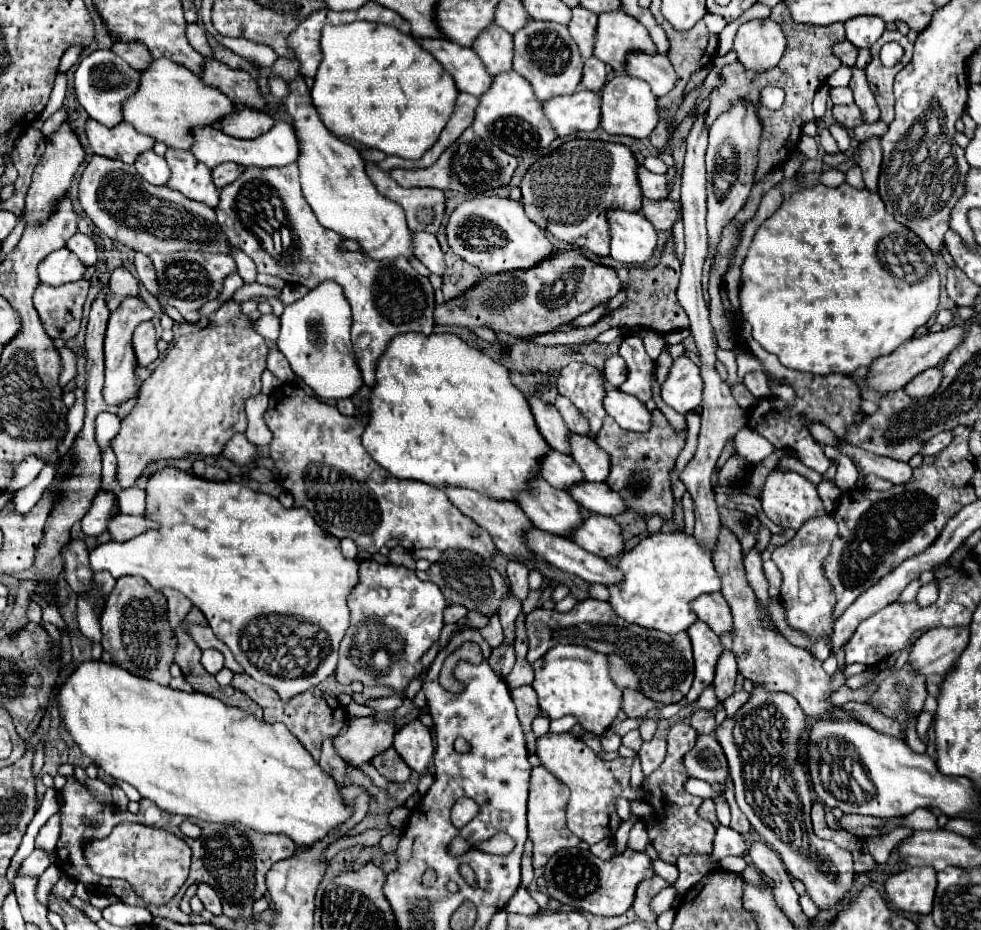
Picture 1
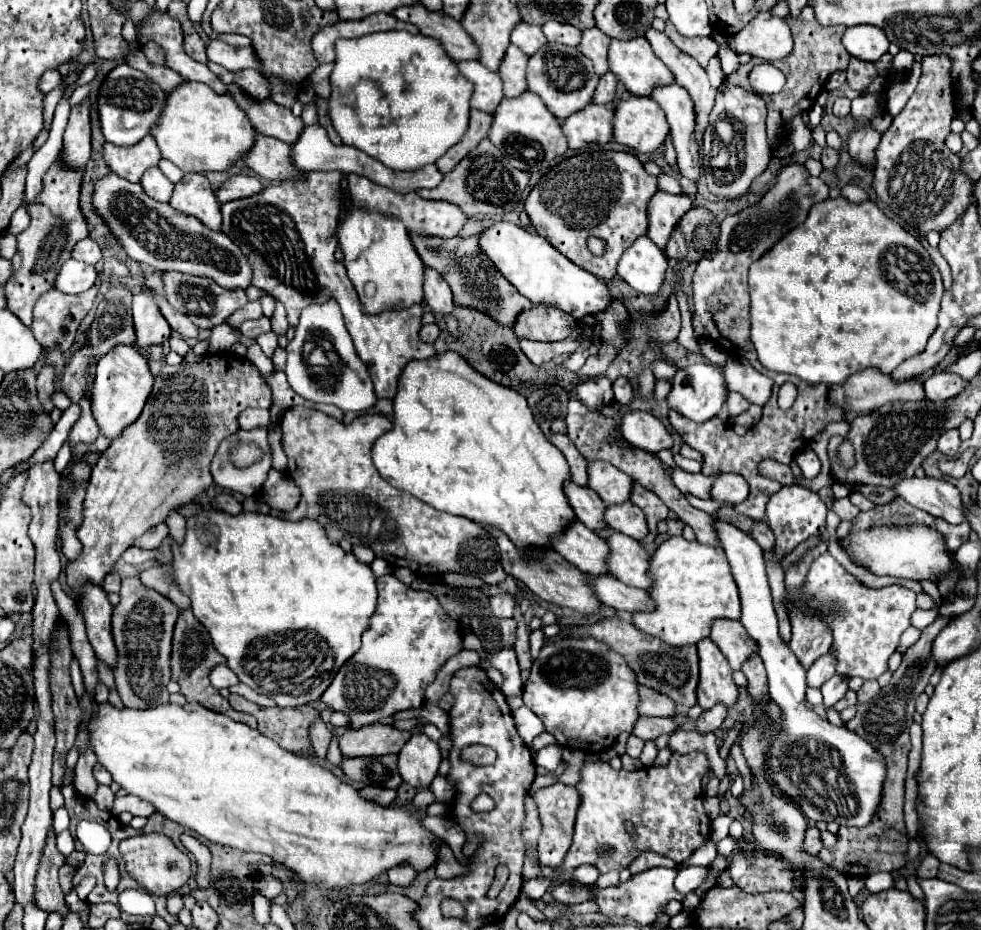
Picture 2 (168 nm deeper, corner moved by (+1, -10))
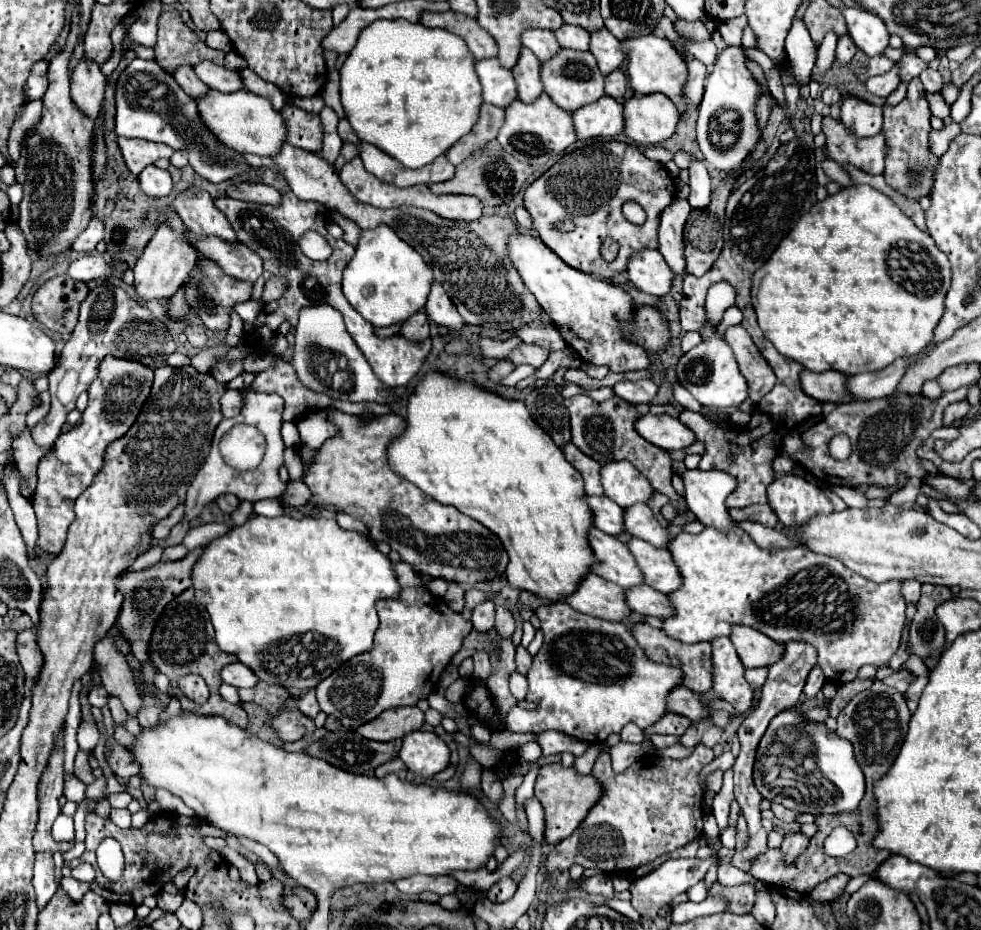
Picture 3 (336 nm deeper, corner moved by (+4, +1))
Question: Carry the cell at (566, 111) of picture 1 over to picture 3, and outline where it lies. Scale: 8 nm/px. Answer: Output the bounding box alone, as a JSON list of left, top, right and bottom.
[572,97,624,141]

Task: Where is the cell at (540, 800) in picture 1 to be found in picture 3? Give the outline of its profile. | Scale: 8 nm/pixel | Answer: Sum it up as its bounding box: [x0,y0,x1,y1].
[536,763,602,843]

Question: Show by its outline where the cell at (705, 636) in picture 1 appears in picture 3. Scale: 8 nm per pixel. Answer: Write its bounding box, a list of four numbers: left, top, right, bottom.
[712,637,754,713]

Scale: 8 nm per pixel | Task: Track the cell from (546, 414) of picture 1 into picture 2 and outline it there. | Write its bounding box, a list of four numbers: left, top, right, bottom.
[551,434,587,486]

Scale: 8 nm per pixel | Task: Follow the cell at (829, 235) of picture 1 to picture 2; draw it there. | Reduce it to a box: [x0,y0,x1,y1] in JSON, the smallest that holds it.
[749,196,943,384]

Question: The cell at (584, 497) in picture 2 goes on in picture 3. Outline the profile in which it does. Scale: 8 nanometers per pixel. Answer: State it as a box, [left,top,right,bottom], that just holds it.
[586,495,626,537]

